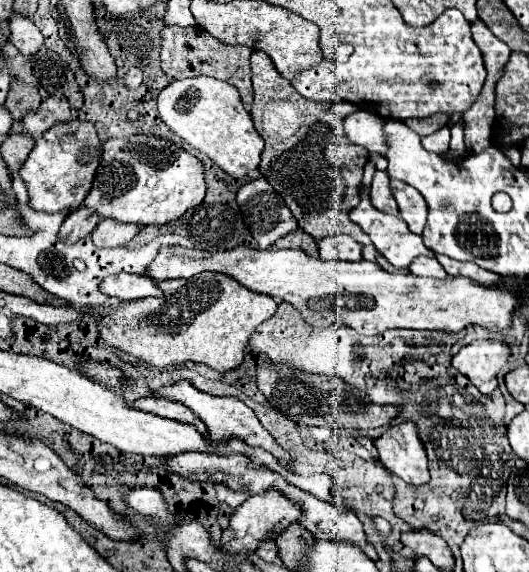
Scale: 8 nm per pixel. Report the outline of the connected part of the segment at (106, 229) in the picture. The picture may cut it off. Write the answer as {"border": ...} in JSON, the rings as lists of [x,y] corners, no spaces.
{"border":[[[103,218],[101,224],[91,232],[91,238],[99,244],[99,248],[117,248],[131,242],[139,230],[141,228],[137,224],[123,224],[113,218]]]}

